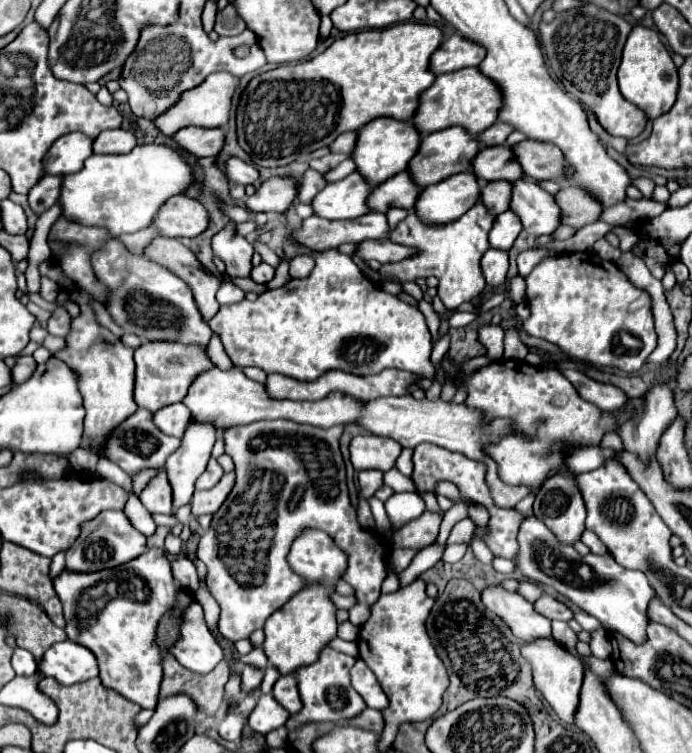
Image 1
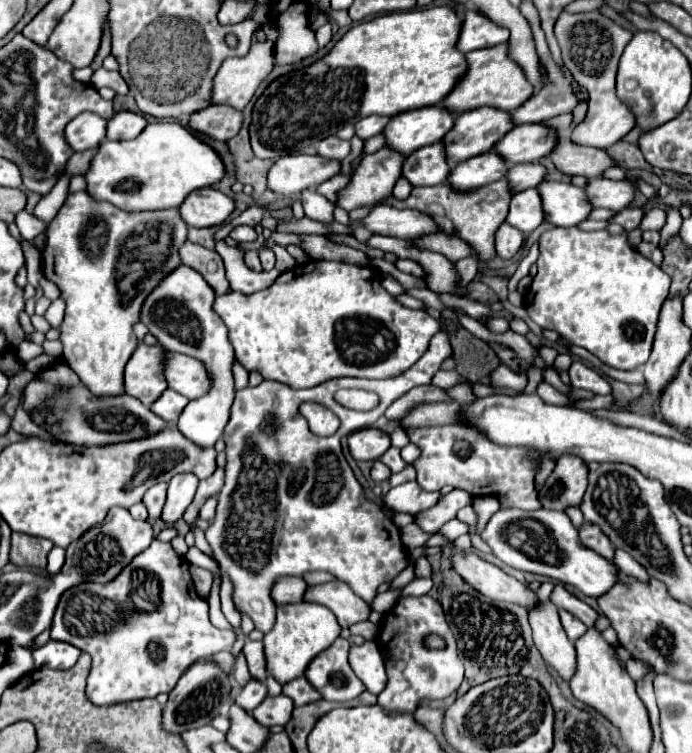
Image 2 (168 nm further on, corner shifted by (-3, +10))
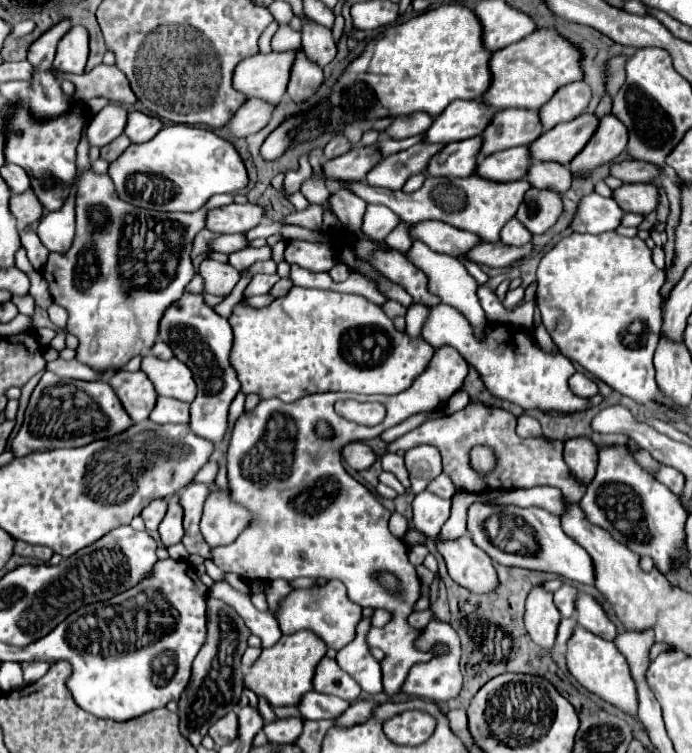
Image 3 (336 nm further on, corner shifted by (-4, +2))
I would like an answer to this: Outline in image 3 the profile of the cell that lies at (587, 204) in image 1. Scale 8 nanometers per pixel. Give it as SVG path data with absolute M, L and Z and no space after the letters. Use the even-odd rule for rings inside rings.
M622 184L614 190L616 204L634 214L650 214L658 204L658 190L652 184Z

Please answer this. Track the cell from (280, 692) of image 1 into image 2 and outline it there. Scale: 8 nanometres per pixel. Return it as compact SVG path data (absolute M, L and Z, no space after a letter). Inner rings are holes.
M303 676L293 680L293 682L289 682L289 684L285 684L283 686L283 694L289 696L295 702L295 706L305 706L305 704L321 700L321 694Z

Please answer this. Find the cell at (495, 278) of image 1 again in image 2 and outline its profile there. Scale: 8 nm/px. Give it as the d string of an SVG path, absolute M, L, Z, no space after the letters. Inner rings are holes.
M503 222L503 224L499 226L499 230L497 230L497 238L495 238L497 256L503 258L503 260L513 258L513 256L517 254L517 250L521 248L523 240L525 240L525 236L523 236L517 228L513 228L513 226L509 226L507 222Z

